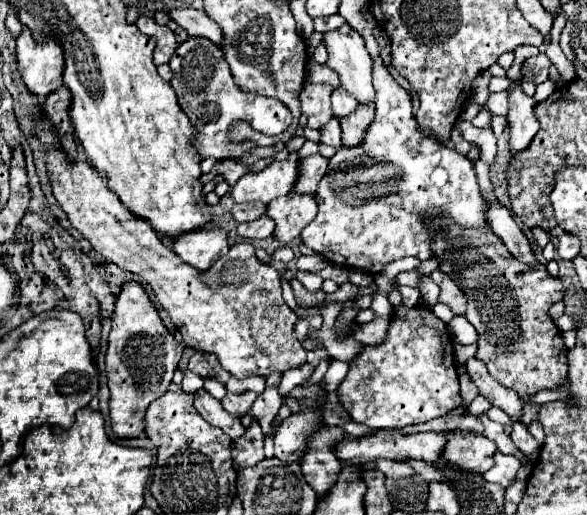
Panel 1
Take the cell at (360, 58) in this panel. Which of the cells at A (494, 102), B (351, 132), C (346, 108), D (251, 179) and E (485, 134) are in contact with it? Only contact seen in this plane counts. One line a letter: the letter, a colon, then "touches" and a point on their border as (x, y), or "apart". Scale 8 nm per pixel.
A: apart
B: touches (366, 104)
C: touches (350, 94)
D: apart
E: apart

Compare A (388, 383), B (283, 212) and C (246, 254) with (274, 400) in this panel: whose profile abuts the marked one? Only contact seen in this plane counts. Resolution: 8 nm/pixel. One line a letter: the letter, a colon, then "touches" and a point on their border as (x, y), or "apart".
A: apart
B: apart
C: touches (273, 371)

